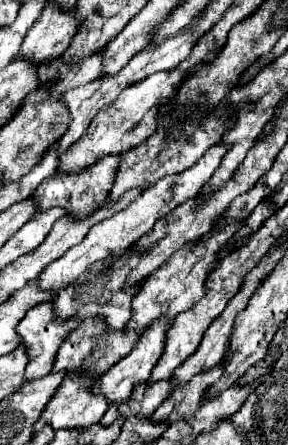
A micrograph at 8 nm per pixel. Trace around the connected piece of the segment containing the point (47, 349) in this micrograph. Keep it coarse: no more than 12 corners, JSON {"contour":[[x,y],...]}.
{"contour":[[53,304],[31,308],[17,324],[29,356],[25,380],[51,372],[77,318],[53,322]]}

